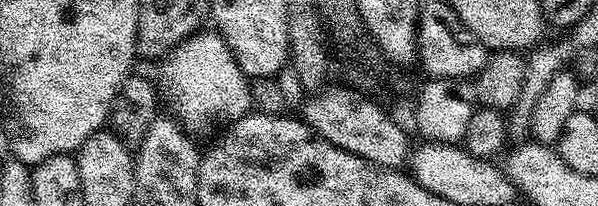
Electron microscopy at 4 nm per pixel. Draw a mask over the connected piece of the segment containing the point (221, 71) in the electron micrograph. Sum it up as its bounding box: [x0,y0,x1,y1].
[158,30,253,138]

